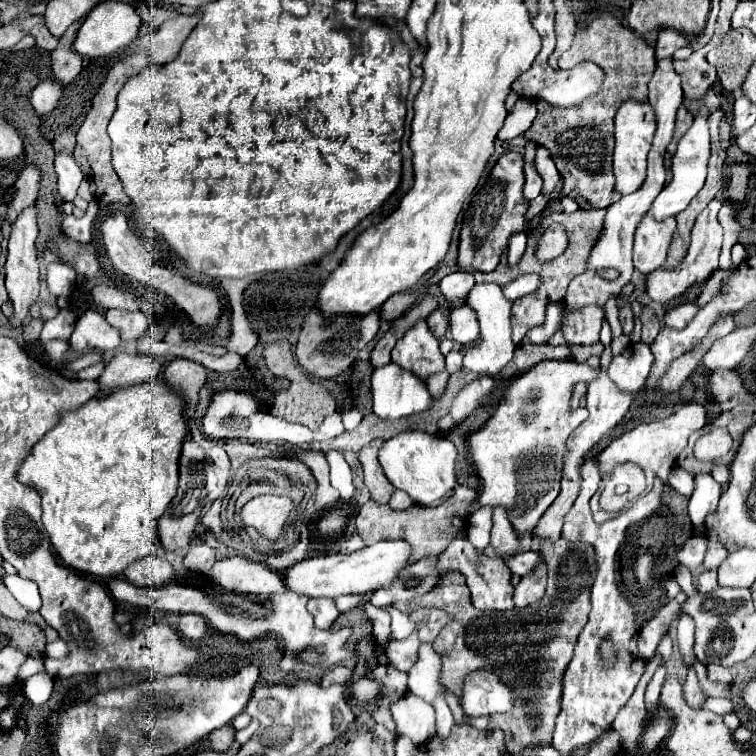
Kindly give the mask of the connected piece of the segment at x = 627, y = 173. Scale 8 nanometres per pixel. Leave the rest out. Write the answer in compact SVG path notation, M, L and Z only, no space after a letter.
M624 101L616 113L616 149L614 149L614 177L616 177L616 191L620 195L634 193L646 177L646 157L652 149L652 139L656 133L654 113L648 103L638 101Z

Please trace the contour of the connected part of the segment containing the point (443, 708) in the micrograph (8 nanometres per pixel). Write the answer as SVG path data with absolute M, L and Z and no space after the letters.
M442 697L436 699L433 707L436 716L436 737L446 739L452 731L452 725L454 725L454 717L450 713L450 707L446 705L446 701Z

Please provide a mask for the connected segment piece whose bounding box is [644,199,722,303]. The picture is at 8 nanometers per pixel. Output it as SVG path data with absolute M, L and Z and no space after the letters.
M714 199L698 215L698 219L694 223L694 229L692 229L692 235L690 235L690 247L688 247L684 259L678 265L656 269L656 271L652 271L644 277L644 289L646 289L646 293L652 301L666 303L674 297L680 297L688 287L692 287L696 283L702 283L708 275L712 275L718 269L718 255L720 255L720 247L722 247L722 225L718 223L716 215L718 215L720 207L722 207L722 201Z

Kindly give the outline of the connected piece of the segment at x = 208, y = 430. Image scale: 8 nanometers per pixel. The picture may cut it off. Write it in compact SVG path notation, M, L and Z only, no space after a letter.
M232 389L212 393L210 405L206 409L206 415L202 417L202 433L204 433L204 437L214 439L214 441L220 441L220 439L246 439L250 443L286 441L286 443L300 445L300 443L306 443L306 441L332 439L332 437L338 437L342 431L344 431L344 427L342 427L342 421L340 421L340 413L334 413L334 415L326 417L318 431L310 431L304 425L286 423L284 419L268 415L252 395L240 393L240 391L232 391Z

